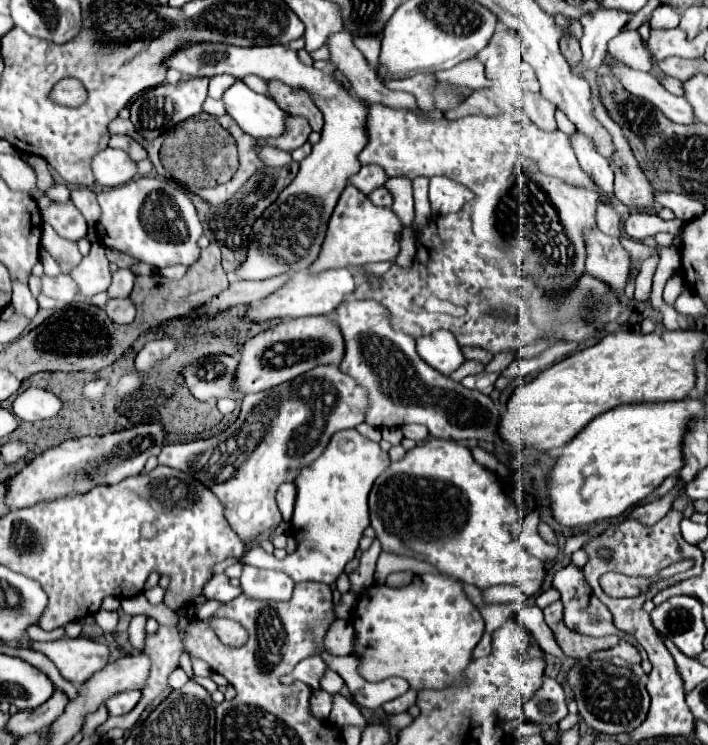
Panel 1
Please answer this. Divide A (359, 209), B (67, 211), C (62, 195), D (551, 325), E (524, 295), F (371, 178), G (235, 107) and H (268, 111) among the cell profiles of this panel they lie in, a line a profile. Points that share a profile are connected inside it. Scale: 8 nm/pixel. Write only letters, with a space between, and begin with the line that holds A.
A
B
C
D E
F
G H

